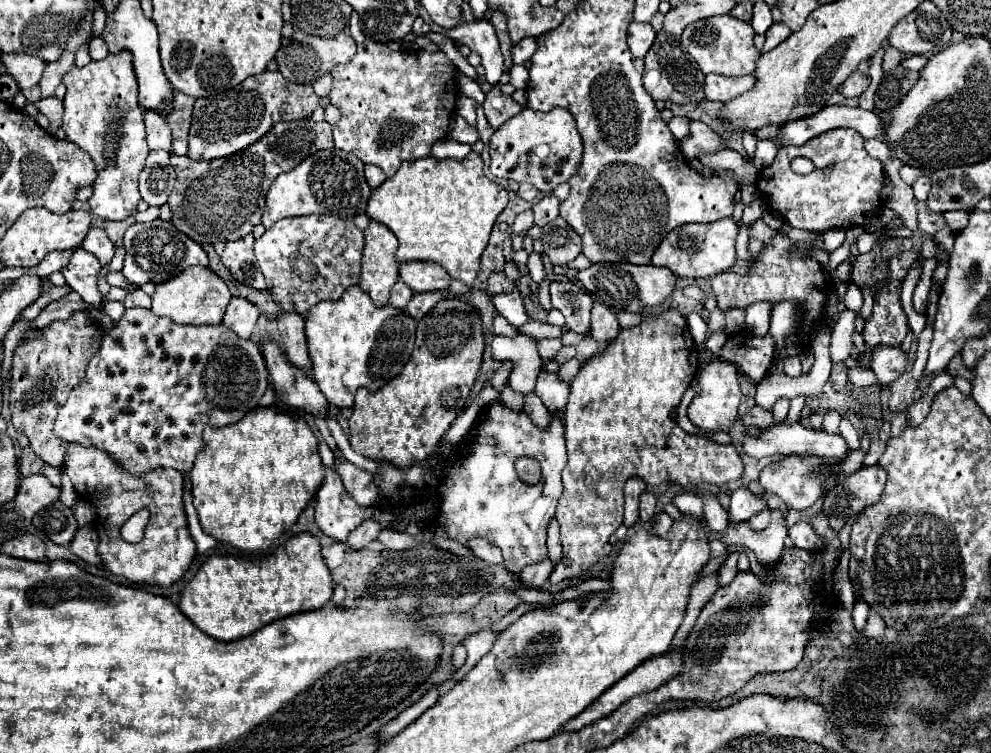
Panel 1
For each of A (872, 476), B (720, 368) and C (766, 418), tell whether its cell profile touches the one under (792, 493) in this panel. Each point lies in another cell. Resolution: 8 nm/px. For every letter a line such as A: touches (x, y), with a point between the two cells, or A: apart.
A: touches (829, 489)
B: apart
C: apart

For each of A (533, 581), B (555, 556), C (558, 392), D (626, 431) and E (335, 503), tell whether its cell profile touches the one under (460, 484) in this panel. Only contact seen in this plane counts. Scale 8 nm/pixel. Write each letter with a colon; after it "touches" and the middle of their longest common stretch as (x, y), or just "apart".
A: touches (532, 563)
B: touches (546, 538)
C: touches (557, 414)
D: touches (564, 466)
E: touches (349, 493)

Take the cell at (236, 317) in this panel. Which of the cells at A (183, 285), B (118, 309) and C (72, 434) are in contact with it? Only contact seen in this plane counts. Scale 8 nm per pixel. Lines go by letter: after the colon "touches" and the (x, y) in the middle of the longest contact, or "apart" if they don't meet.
A: touches (225, 309)
B: apart
C: touches (234, 331)

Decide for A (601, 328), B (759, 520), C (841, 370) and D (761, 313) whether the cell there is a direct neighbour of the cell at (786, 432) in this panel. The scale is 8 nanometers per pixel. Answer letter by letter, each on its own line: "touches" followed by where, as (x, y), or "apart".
A: apart
B: apart
C: apart
D: apart

